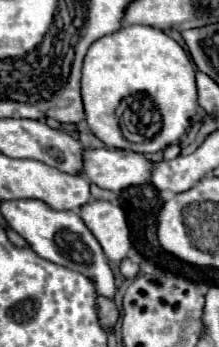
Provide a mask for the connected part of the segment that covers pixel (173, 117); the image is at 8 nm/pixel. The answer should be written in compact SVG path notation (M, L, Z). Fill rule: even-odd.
M141 24L123 26L121 30L107 34L91 44L83 60L81 96L85 104L85 120L91 132L105 146L153 154L161 152L169 144L177 144L197 110L195 68L185 50L165 32ZM145 98L147 102L153 100L153 122L149 124L139 122L147 120L143 116L145 110L141 108ZM129 108L137 108L137 120L135 112ZM121 114L133 118L121 122Z

